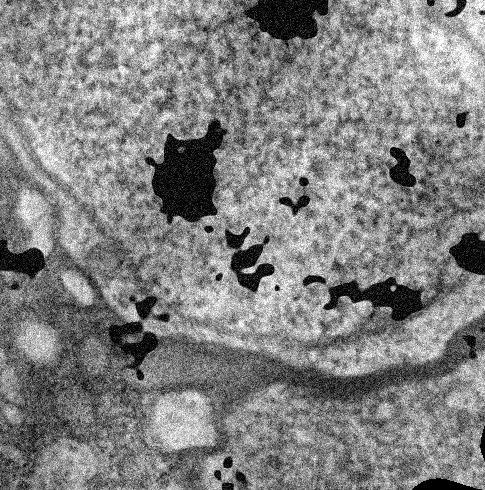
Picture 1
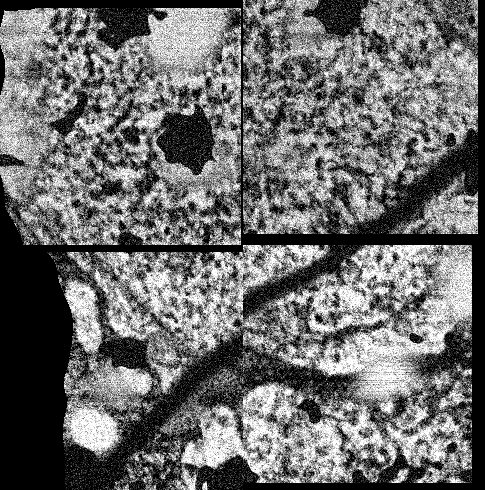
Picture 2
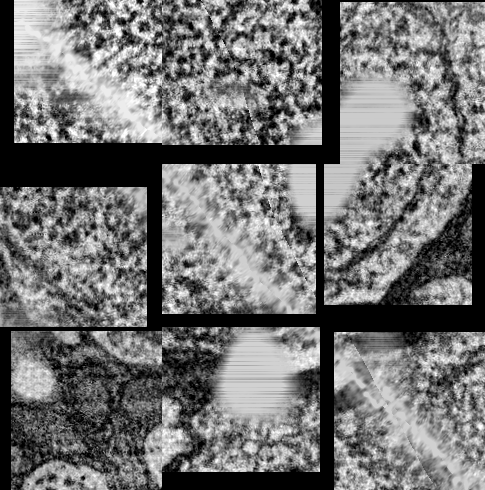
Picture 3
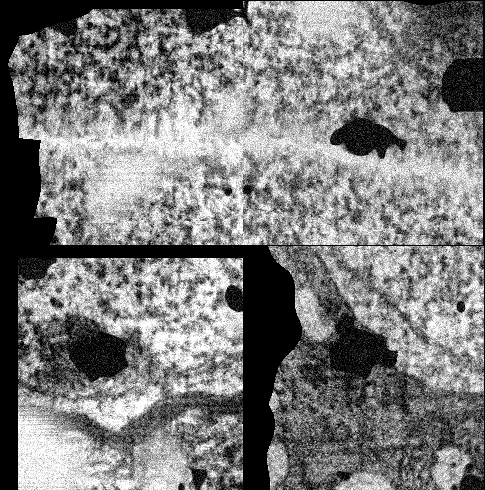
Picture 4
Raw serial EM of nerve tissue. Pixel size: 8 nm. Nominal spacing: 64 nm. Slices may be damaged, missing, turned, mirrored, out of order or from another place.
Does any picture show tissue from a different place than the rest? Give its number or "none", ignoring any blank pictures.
none

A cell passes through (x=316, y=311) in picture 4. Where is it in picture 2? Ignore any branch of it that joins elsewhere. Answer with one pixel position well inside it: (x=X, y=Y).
(x=80, y=300)

